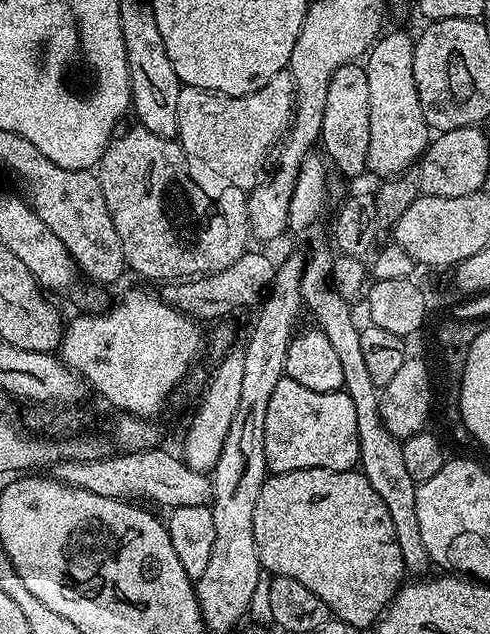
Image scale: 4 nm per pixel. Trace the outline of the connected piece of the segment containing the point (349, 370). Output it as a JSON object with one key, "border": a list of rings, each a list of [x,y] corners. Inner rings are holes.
{"border":[[[316,247],[312,256],[304,259],[304,273],[300,286],[300,298],[303,306],[316,318],[315,326],[330,341],[343,368],[343,391],[354,401],[354,414],[358,417],[358,441],[360,442],[359,470],[370,481],[370,489],[382,497],[382,505],[394,521],[394,537],[398,537],[398,549],[402,549],[402,561],[405,572],[416,577],[429,574],[428,567],[433,566],[430,553],[422,542],[422,532],[418,526],[417,484],[410,477],[402,458],[401,440],[395,439],[386,429],[380,416],[380,391],[374,385],[370,373],[366,370],[366,361],[362,358],[361,328],[352,320],[353,308],[332,288],[333,252],[324,247]]]}

